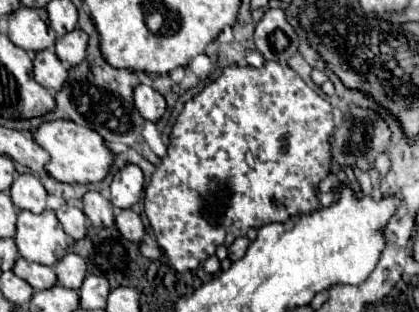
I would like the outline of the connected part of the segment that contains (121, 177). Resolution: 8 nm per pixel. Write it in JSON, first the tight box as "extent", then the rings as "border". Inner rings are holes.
{"extent":[109,165,143,209],"border":[[[125,165],[115,173],[109,199],[117,209],[131,209],[141,201],[143,195],[143,173],[137,165]]]}

